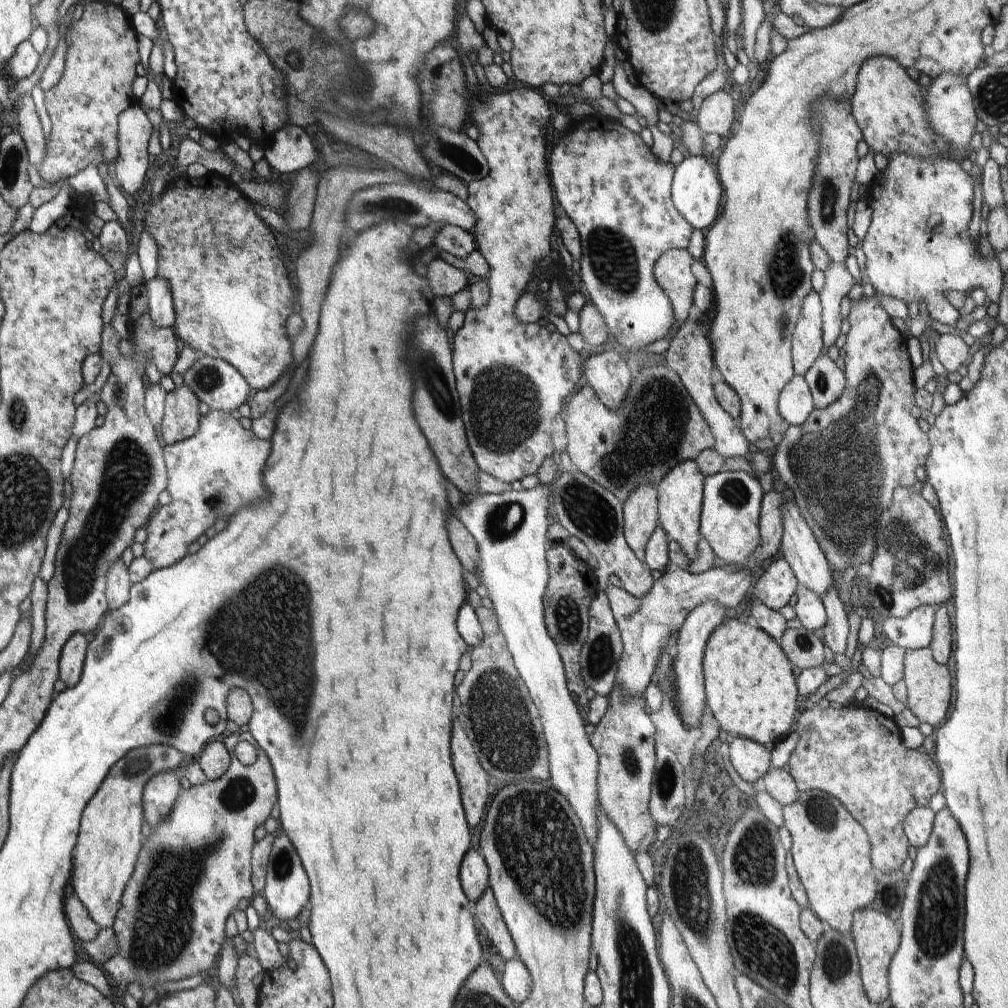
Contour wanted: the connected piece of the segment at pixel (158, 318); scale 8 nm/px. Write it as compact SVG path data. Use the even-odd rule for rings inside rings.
M154 277L147 283L149 315L158 328L174 328L175 310L169 282Z

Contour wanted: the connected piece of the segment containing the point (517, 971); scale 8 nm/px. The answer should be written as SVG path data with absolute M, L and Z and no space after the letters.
M519 958L507 960L504 972L498 974L498 978L506 994L518 1005L522 1004L532 992L531 974Z

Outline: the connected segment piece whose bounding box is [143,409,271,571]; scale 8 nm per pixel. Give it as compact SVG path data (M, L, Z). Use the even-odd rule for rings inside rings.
M203 409L199 429L194 436L163 448L167 466L167 491L172 497L172 502L158 507L158 512L147 522L147 539L143 544L143 556L150 561L154 571L171 567L182 560L188 554L188 546L200 538L208 528L214 526L218 518L226 520L226 516L234 514L240 506L266 496L266 490L262 486L262 468L270 454L270 446L269 440L259 439L252 430L242 427L232 413Z

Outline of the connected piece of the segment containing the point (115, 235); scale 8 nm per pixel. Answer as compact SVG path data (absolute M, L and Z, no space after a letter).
M109 221L102 226L99 235L101 256L116 271L124 268L130 255L129 231L115 221Z

